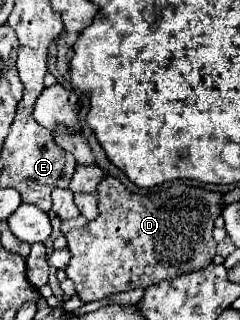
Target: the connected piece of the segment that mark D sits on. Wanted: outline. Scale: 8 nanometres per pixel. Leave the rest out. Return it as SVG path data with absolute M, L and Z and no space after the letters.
M106 176L98 186L98 196L98 220L66 234L72 252L66 276L74 282L82 302L146 288L200 270L212 262L216 254L212 220L222 212L222 194L192 186L190 182L174 182L164 190L130 192L118 178Z

